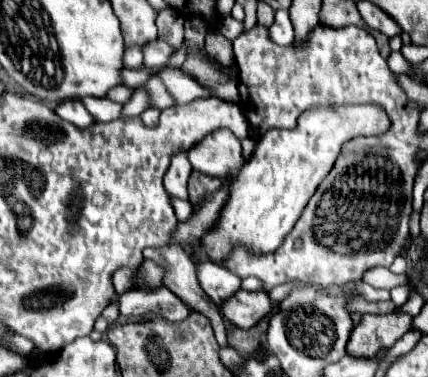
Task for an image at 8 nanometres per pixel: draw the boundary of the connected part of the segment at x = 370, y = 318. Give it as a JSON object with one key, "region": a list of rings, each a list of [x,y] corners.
{"region":[[[399,308],[389,314],[363,314],[347,342],[351,356],[375,356],[379,348],[391,348],[405,332],[409,332],[411,314]]]}

